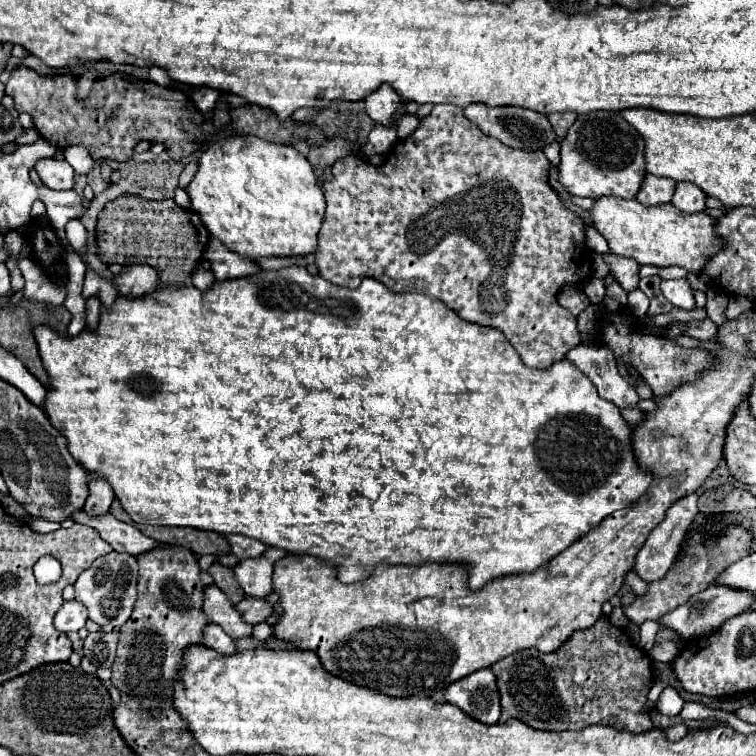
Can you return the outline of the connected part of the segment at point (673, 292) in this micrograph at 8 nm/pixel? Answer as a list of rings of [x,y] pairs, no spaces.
[[[664,280],[662,282],[662,294],[676,308],[692,310],[696,306],[694,304],[694,292],[692,292],[688,280]]]

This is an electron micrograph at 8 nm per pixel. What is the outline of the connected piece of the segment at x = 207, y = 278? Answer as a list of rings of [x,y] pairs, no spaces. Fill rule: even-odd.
[[[202,266],[196,268],[196,274],[192,274],[192,284],[198,288],[198,290],[208,290],[214,282],[214,274]]]

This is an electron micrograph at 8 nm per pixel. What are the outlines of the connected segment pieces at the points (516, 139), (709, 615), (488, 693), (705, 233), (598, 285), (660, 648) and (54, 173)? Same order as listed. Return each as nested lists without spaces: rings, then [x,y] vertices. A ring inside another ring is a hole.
[[[472,104],[464,108],[464,114],[468,120],[472,120],[484,134],[490,134],[498,138],[502,144],[518,150],[544,150],[548,144],[558,142],[558,136],[544,114],[536,114],[534,110],[524,110],[516,106],[500,106],[500,108],[488,108],[484,104]]]
[[[710,586],[710,588],[702,590],[700,594],[694,594],[684,606],[678,606],[676,610],[660,616],[658,622],[662,622],[662,626],[678,632],[682,638],[690,640],[696,636],[712,634],[714,630],[718,630],[722,626],[722,622],[744,612],[752,604],[752,600],[754,600],[754,596],[748,592],[738,592],[738,590],[730,590],[730,588],[722,588],[722,586]]]
[[[490,668],[472,672],[468,678],[460,678],[460,682],[452,682],[452,686],[444,690],[444,700],[484,724],[496,724],[500,718],[500,694]]]
[[[606,196],[596,200],[590,214],[596,230],[608,240],[610,252],[616,256],[634,258],[638,264],[682,266],[688,272],[702,272],[708,258],[724,248],[724,240],[716,234],[716,220],[706,212],[684,214],[674,204],[650,208],[636,200]]]
[[[591,278],[583,285],[583,292],[588,296],[591,303],[601,303],[606,294],[604,280]]]
[[[658,642],[654,644],[654,648],[648,652],[648,656],[654,662],[666,662],[670,664],[676,656],[678,656],[678,644],[676,642]]]
[[[44,158],[38,160],[36,172],[42,180],[44,186],[52,190],[72,190],[74,186],[74,168],[66,160],[54,160],[54,158]]]

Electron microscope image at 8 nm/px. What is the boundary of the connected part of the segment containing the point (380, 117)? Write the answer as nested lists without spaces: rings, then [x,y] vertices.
[[[382,84],[376,92],[364,98],[366,102],[366,114],[376,122],[386,128],[394,126],[394,114],[402,104],[402,98],[392,90],[392,86]]]

